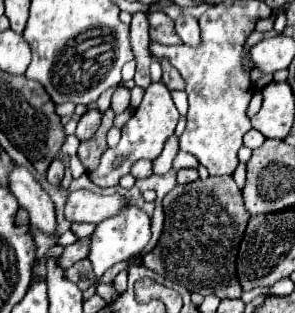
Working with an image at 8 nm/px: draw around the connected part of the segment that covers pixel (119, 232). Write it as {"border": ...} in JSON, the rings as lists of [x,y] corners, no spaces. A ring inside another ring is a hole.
{"border":[[[126,205],[126,209],[122,209],[122,213],[100,221],[94,229],[94,233],[90,235],[90,253],[88,259],[94,267],[96,277],[102,277],[106,273],[106,269],[110,269],[112,265],[130,259],[136,253],[142,253],[142,249],[146,247],[150,239],[150,217],[136,205]]]}

